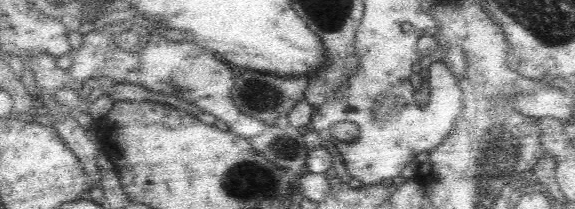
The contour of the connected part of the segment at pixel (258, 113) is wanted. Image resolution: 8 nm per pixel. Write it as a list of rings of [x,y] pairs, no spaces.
[[[241,68],[241,73],[235,77],[235,85],[231,89],[231,100],[235,102],[241,113],[271,125],[275,124],[277,117],[286,116],[298,101],[305,98],[307,86],[308,77],[277,77]]]

